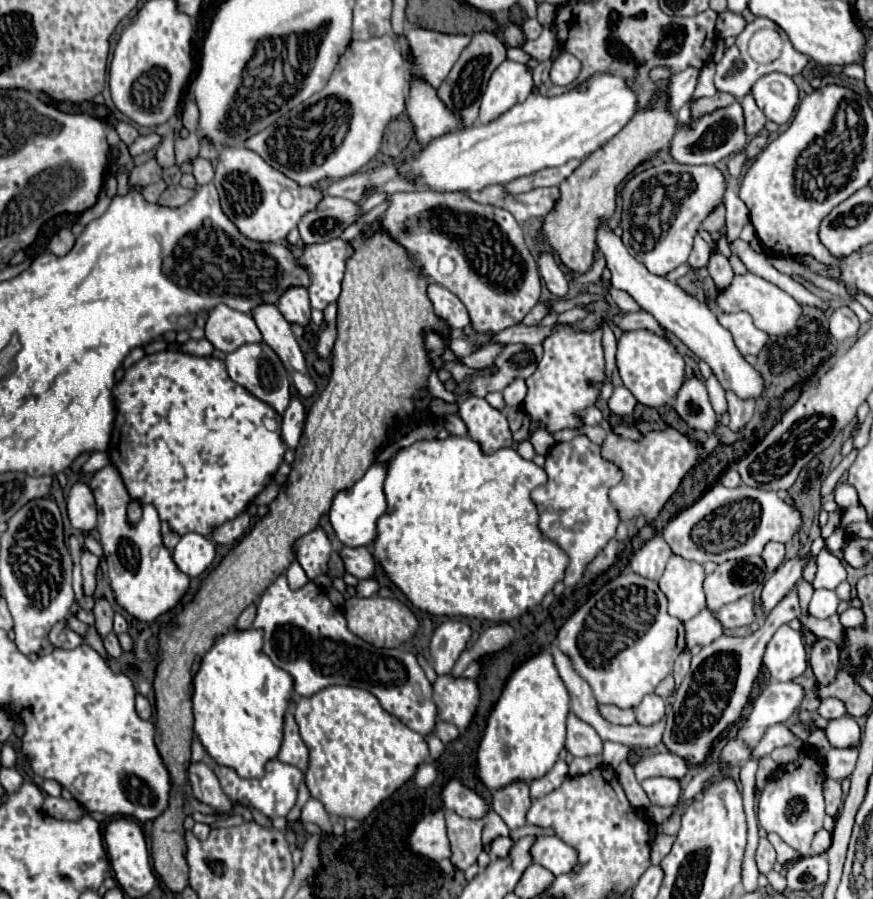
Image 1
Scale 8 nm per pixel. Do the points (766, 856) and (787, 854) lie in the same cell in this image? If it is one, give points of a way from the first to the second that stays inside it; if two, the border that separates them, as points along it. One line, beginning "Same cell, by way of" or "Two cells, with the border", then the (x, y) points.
Two cells, with the border (767, 838), (769, 839), (769, 842), (771, 842), (771, 844), (775, 847), (777, 853), (777, 861)

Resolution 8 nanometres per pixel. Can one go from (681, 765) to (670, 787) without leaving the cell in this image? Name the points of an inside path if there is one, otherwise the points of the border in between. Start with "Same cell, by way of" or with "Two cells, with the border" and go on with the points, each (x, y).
Two cells, with the border (641, 783), (643, 783), (643, 780), (648, 780), (649, 778), (657, 776), (677, 778), (677, 780), (683, 781)

